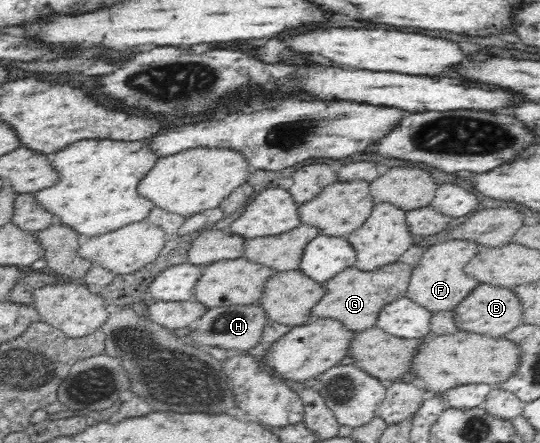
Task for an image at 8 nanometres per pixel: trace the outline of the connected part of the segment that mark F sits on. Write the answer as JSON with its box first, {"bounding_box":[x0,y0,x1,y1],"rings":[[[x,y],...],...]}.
{"bounding_box":[407,238,482,311],"rings":[[[454,238],[444,239],[424,249],[420,262],[412,271],[407,297],[428,311],[453,311],[480,284],[478,280],[468,276],[464,269],[482,249],[482,245],[471,239]]]}

